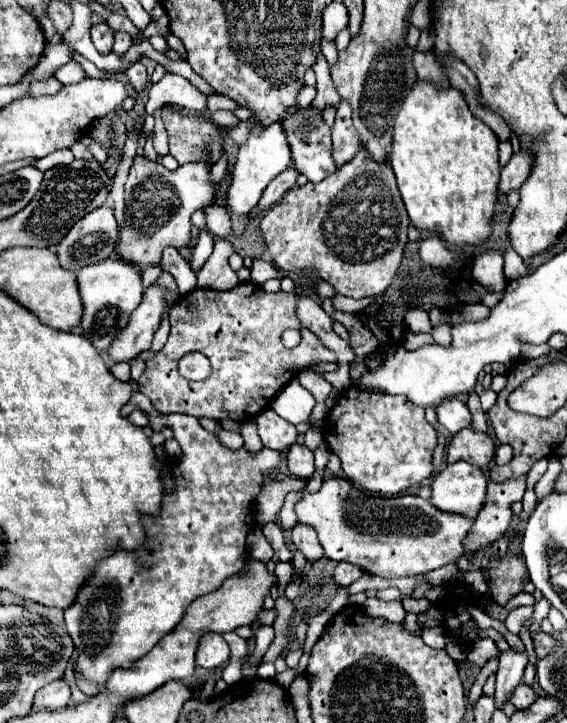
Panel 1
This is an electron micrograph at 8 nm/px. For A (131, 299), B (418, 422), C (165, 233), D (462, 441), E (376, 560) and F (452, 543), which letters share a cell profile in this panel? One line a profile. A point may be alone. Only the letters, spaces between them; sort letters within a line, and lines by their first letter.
A
B
C
D
E F

